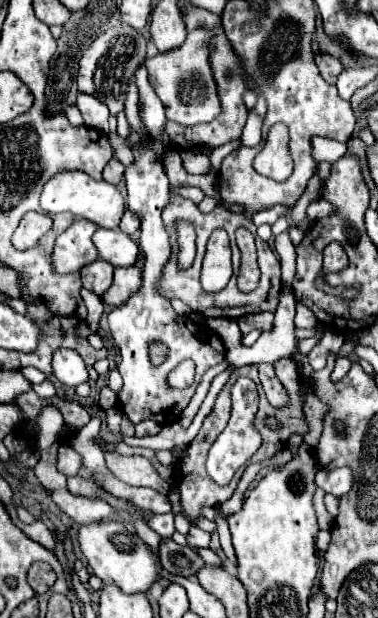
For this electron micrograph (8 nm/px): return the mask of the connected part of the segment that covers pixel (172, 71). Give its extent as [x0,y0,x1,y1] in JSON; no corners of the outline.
[144,28,220,126]

